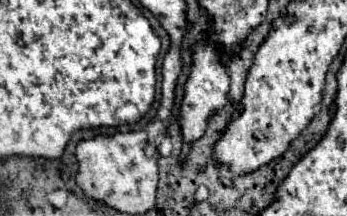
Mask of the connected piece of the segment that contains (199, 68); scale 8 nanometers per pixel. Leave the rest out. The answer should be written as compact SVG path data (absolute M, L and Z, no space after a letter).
M197 46L193 54L193 70L189 74L189 80L185 82L185 98L181 106L181 130L185 140L181 158L185 158L185 154L189 152L189 144L203 136L207 118L227 104L227 90L229 90L229 78L225 66L217 60L215 46Z

